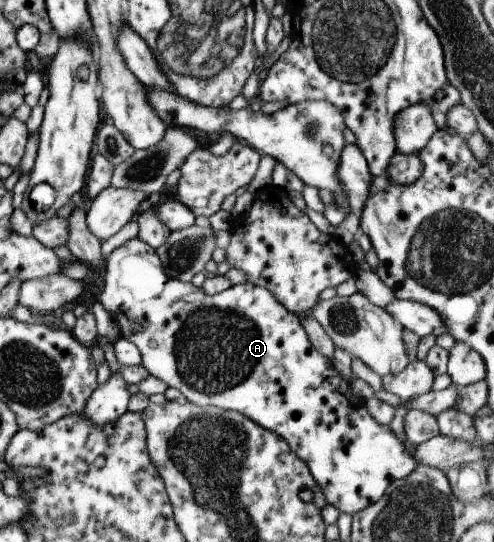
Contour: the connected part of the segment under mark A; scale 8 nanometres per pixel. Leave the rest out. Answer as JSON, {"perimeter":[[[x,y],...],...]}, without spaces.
{"perimeter":[[[138,237],[124,242],[122,246],[118,246],[112,250],[110,256],[105,262],[101,284],[98,287],[100,291],[99,303],[112,313],[118,328],[120,336],[133,342],[140,351],[144,368],[149,374],[155,376],[165,382],[168,387],[178,388],[183,399],[197,404],[198,406],[216,406],[222,410],[234,411],[250,418],[266,430],[275,432],[280,438],[288,443],[292,452],[298,454],[298,458],[307,462],[308,470],[314,480],[318,482],[318,486],[322,489],[322,494],[328,504],[335,506],[341,513],[354,515],[361,510],[368,508],[374,504],[376,500],[380,500],[384,496],[384,491],[390,486],[391,482],[400,480],[410,476],[417,462],[408,452],[403,442],[396,438],[396,434],[389,425],[378,424],[367,409],[360,405],[359,401],[352,394],[351,380],[344,380],[338,374],[333,364],[333,358],[324,358],[320,352],[314,350],[300,318],[296,314],[292,314],[290,310],[286,310],[274,295],[266,288],[254,286],[252,282],[244,282],[232,285],[230,288],[223,290],[220,294],[214,296],[206,294],[202,288],[195,286],[192,282],[178,281],[176,278],[170,278],[162,266],[161,260],[156,254],[156,250],[152,250],[152,246],[148,246],[146,242]]]}

